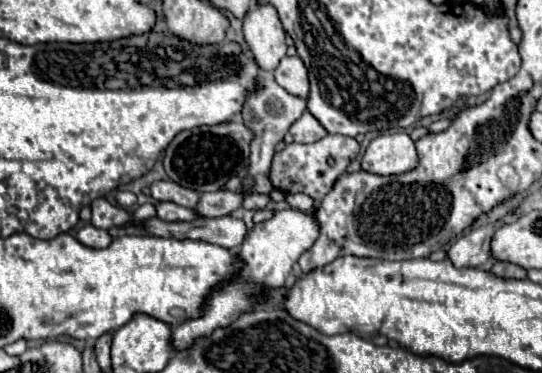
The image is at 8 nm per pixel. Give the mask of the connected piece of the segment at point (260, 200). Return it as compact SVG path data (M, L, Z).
M250 194L244 198L242 206L246 210L260 210L260 208L266 208L266 204L270 202L270 198L266 194Z

